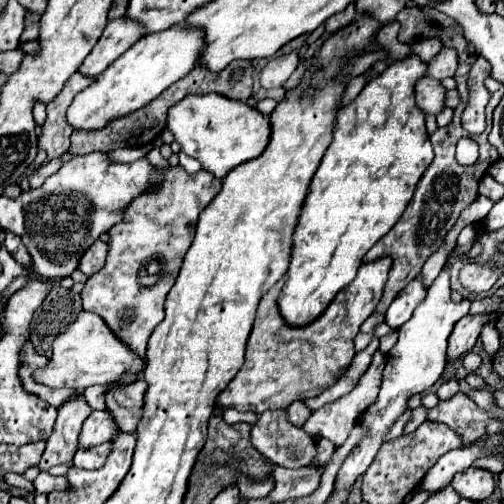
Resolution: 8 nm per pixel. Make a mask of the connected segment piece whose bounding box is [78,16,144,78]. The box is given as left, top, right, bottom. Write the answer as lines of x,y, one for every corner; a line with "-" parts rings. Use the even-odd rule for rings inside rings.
124,16
116,20
110,20
104,28
100,40
92,48
92,52
86,56
84,64
80,64
78,72
96,78
100,72
108,68
118,56
122,56
136,40
140,40
144,34
144,28
138,22

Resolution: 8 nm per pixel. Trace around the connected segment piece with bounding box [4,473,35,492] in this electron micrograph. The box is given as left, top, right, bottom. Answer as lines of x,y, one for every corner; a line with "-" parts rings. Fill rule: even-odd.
8,473
5,476
5,482
11,486
25,489
28,492
35,492
35,488
32,482
23,478
22,475
15,474
15,473

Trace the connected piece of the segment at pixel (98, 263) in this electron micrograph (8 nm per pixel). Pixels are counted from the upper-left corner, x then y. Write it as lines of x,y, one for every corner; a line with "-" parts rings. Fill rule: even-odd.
96,240
96,242
88,248
88,252
82,256
78,268
80,268
86,276
96,274
100,268
104,268
106,252
108,252
108,246
106,246
102,240

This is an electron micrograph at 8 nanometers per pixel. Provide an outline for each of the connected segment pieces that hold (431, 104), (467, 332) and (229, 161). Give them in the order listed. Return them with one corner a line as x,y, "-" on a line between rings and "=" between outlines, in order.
420,78
416,82
416,104
426,114
438,114
444,110
444,86
434,78
=
484,314
484,316
464,316
458,320
458,324
454,326
452,334
450,334
450,342
448,342
448,362
454,362
458,358
462,358
466,352
472,350
472,346
476,344
480,330
484,326
484,322
494,320
496,314
=
220,94
186,96
182,102
170,108
168,128
172,130
174,140
180,144
180,150
190,158
198,160
202,164
202,170
214,174
220,180
232,168
260,156
270,140
268,116
262,116
246,102
226,100

